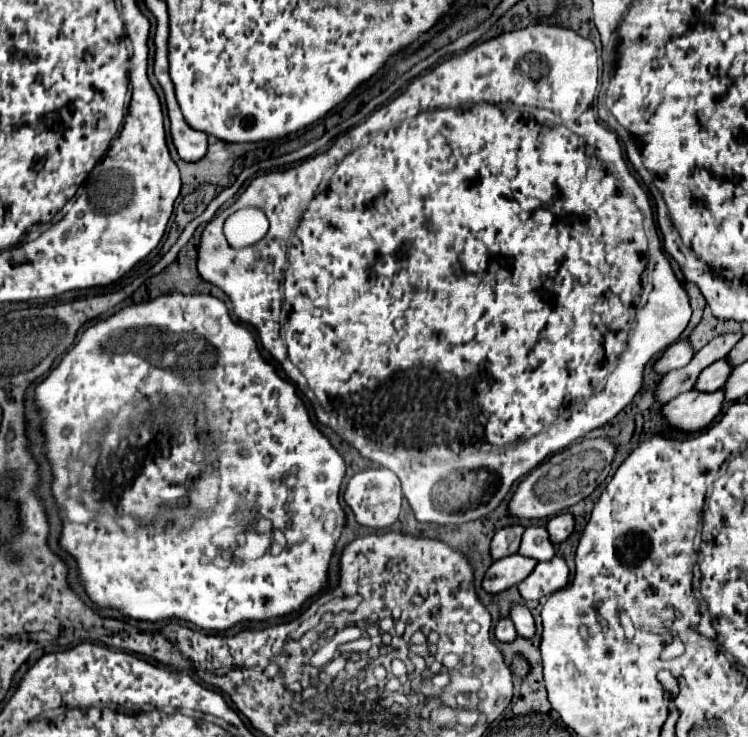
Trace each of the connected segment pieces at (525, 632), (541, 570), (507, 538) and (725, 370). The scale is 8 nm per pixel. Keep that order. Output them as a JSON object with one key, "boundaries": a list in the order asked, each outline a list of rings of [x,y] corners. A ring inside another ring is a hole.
{"boundaries":[[[[511,602],[511,608],[509,608],[509,614],[511,614],[511,620],[517,628],[517,634],[519,636],[525,636],[525,638],[531,638],[535,634],[535,624],[533,624],[533,616],[529,612],[529,608],[525,604],[519,604],[519,602]]],[[[555,556],[549,562],[539,562],[535,570],[523,582],[517,584],[517,590],[525,602],[533,602],[561,590],[567,584],[567,580],[569,568],[561,556]]],[[[505,526],[497,530],[497,534],[491,540],[491,558],[499,560],[511,554],[517,554],[521,536],[523,536],[523,526]]],[[[725,358],[723,360],[717,360],[715,364],[707,366],[699,374],[699,378],[697,378],[697,382],[695,382],[693,388],[697,392],[715,392],[715,390],[719,390],[725,384],[729,372],[731,372],[731,366],[727,364],[727,360]]]]}

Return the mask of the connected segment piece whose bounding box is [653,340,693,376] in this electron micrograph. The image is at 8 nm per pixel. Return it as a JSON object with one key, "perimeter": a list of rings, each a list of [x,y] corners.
{"perimeter":[[[679,340],[675,342],[673,346],[669,346],[653,364],[653,370],[657,374],[667,374],[671,370],[677,370],[677,368],[683,368],[689,360],[693,358],[693,350],[691,346],[685,342],[685,340]]]}

